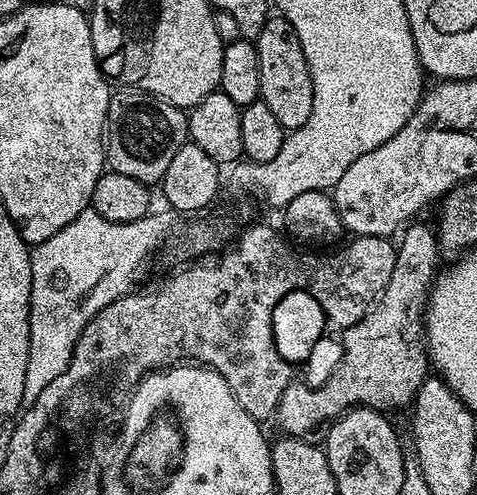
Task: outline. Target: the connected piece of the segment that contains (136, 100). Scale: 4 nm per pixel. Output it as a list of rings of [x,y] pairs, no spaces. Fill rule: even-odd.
[[[117,89],[109,96],[105,118],[105,162],[108,170],[135,177],[146,185],[160,184],[167,165],[189,139],[189,120],[182,108],[155,99],[152,95]]]

